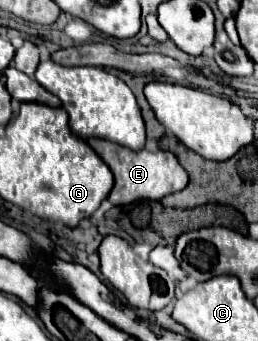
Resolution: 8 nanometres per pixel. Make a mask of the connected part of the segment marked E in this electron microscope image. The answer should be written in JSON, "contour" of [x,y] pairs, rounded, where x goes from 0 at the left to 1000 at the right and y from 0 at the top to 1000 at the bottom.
{"contour":[[[337,411],[345,428],[407,469],[407,481],[430,493],[446,516],[446,545],[422,569],[422,592],[438,604],[484,604],[516,598],[531,587],[624,587],[647,569],[678,569],[725,545],[725,504],[709,487],[686,475],[678,452],[616,440],[616,446],[578,446],[578,440],[539,440],[516,446],[500,434],[477,434],[461,422],[415,416],[415,411]]]}

